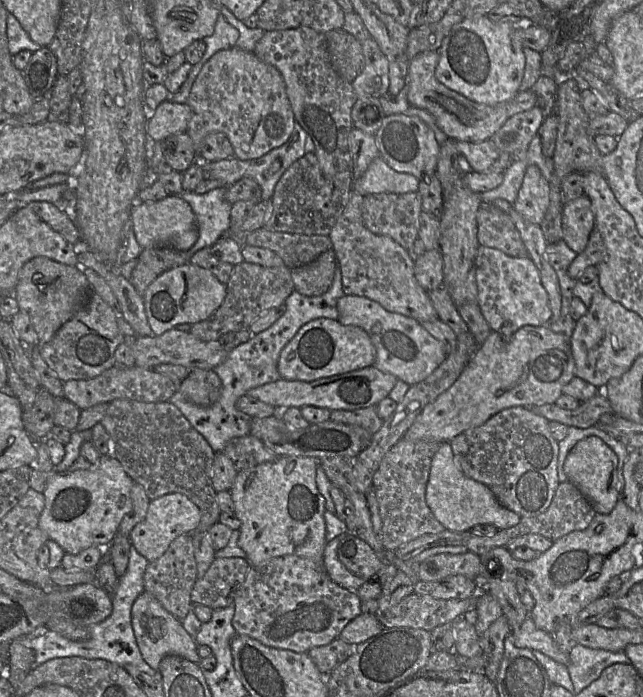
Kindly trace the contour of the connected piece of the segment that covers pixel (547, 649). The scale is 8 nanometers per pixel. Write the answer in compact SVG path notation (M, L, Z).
M530 615L518 629L511 631L511 636L518 647L539 650L559 663L569 663L569 653L561 651L555 643L553 634L539 629Z

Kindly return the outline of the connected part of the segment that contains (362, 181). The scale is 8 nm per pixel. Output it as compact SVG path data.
M378 156L366 172L354 181L354 189L363 196L379 193L418 192L420 180L412 174L398 172Z

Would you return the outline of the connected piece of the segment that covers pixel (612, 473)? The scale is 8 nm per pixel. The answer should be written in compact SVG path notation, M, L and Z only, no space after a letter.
M596 436L579 441L569 452L564 463L564 471L569 481L580 490L598 514L609 514L622 498L618 490L617 468L617 454Z

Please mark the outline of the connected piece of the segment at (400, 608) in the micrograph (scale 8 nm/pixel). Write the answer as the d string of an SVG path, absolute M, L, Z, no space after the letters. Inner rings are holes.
M412 593L387 610L380 618L385 628L410 627L432 631L453 622L476 608L477 597L468 599L436 599Z

